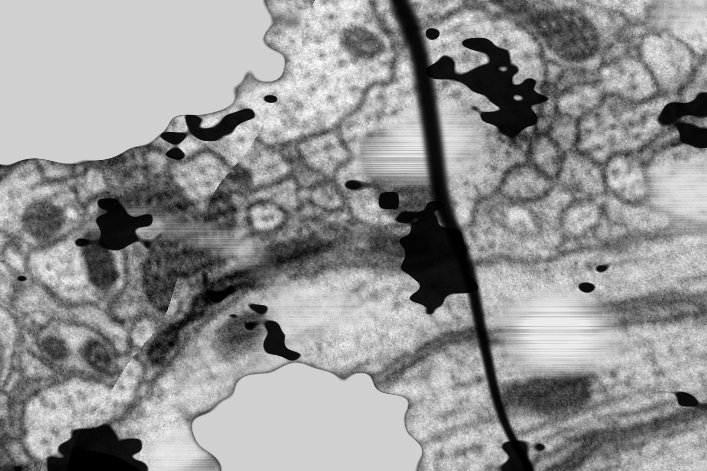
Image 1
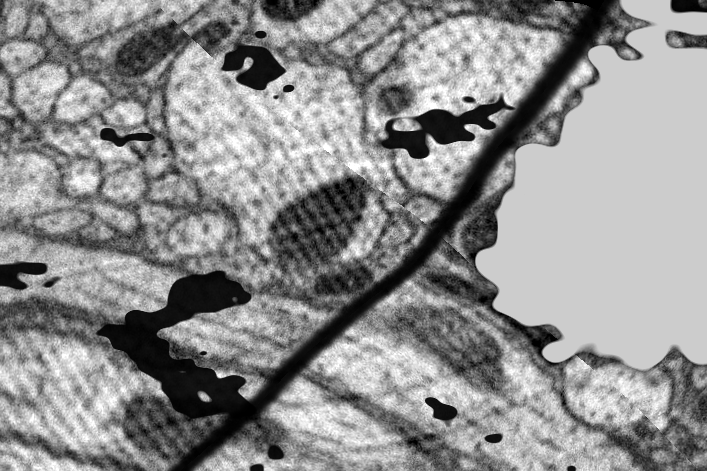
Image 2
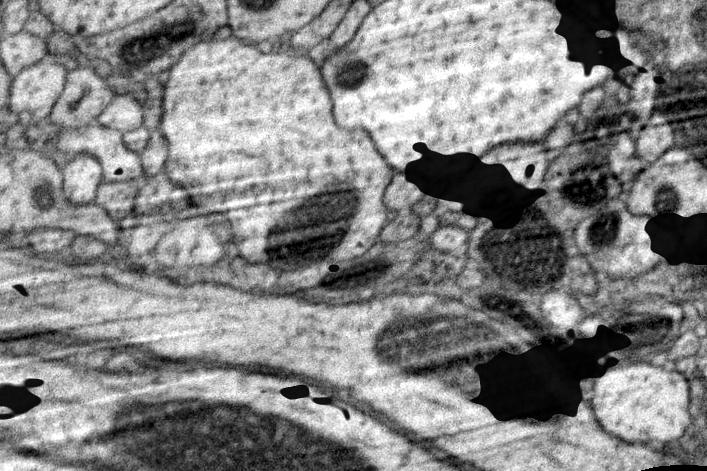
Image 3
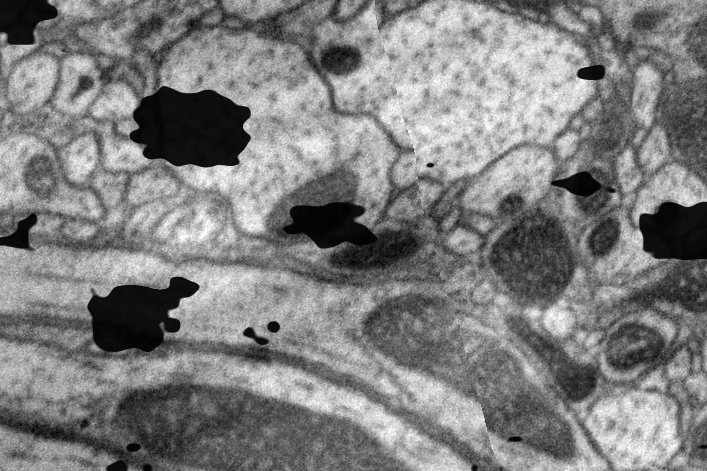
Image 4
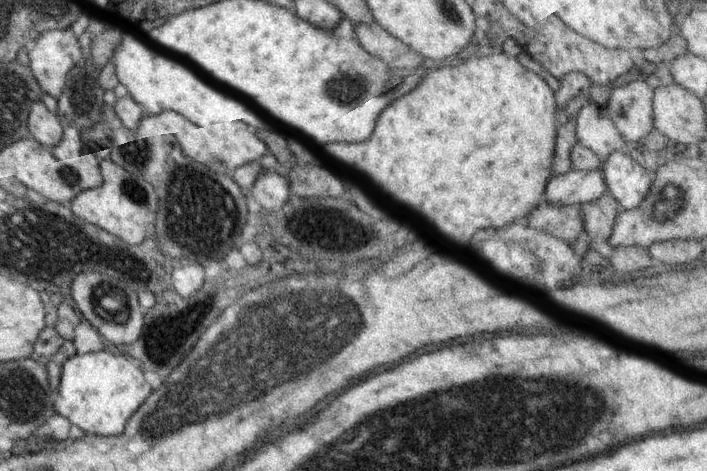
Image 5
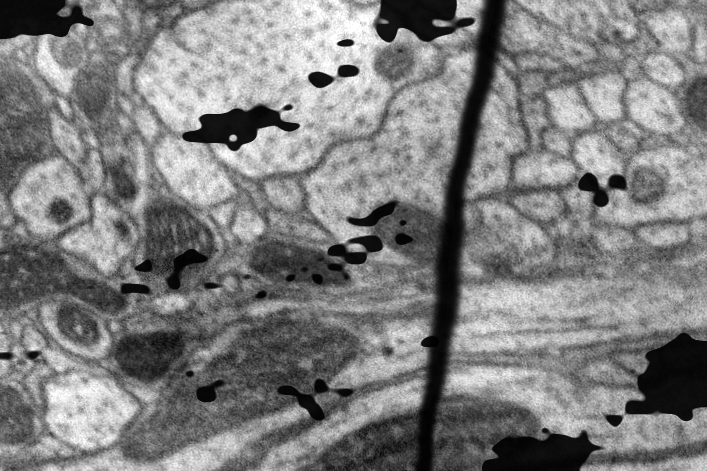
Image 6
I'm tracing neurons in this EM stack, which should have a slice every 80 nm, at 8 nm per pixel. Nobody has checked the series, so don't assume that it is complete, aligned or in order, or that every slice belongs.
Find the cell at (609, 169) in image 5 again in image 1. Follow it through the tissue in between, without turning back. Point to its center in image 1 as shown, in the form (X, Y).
(625, 175)

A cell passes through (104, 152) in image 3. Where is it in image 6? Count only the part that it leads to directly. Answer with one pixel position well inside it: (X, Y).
(544, 169)

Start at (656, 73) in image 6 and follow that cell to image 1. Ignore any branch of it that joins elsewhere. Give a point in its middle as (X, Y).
(697, 29)

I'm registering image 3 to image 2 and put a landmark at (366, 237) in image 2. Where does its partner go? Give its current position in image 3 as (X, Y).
(364, 232)

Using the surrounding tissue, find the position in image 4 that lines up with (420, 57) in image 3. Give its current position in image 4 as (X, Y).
(435, 73)

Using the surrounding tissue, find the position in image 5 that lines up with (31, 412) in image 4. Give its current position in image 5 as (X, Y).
(702, 400)

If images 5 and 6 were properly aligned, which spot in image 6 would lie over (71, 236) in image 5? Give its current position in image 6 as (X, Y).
(45, 270)

